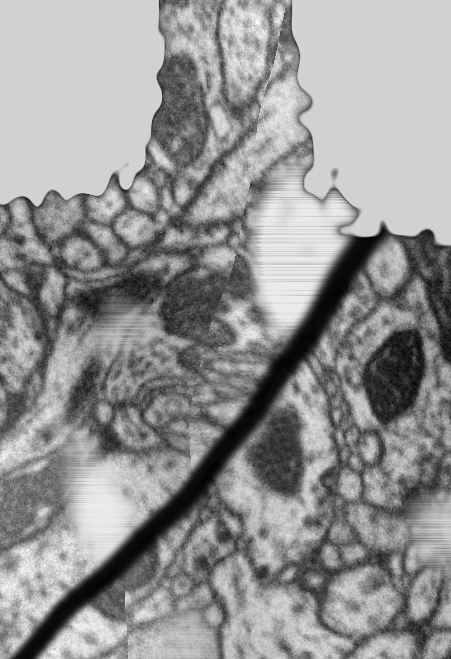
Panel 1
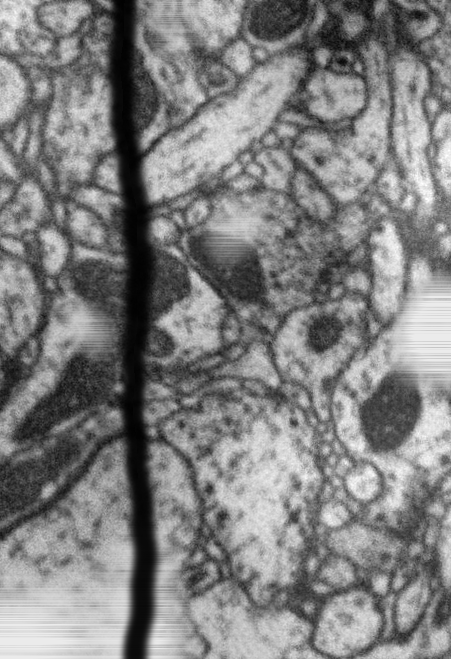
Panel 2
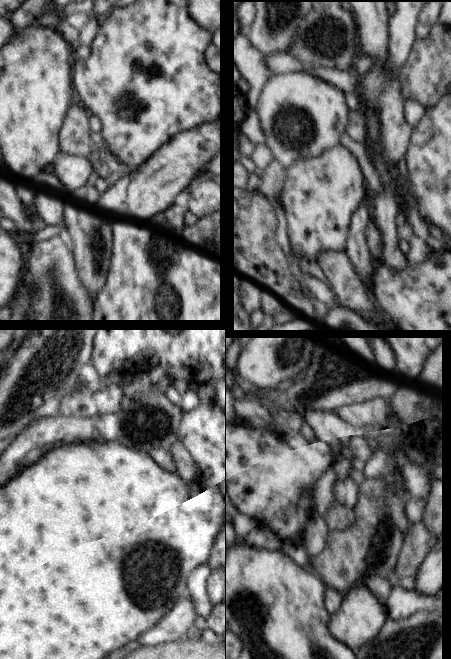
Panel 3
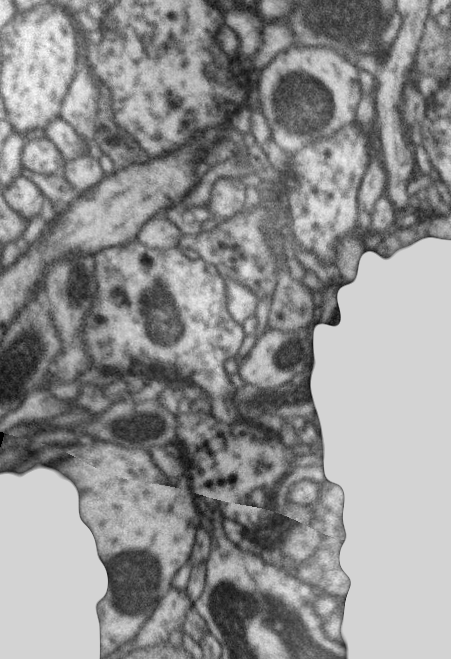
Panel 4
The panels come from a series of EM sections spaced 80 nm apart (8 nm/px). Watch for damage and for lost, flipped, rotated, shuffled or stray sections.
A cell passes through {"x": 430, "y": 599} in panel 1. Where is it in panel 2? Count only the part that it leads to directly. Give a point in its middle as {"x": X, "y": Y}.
{"x": 411, "y": 602}

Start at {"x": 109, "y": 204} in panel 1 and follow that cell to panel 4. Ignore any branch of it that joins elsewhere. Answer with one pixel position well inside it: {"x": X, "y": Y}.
{"x": 39, "y": 155}

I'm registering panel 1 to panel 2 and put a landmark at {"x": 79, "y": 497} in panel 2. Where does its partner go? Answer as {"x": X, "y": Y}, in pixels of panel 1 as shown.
{"x": 67, "y": 519}

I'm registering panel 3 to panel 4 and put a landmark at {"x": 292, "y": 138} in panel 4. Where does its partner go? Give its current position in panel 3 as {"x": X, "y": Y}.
{"x": 281, "y": 160}

